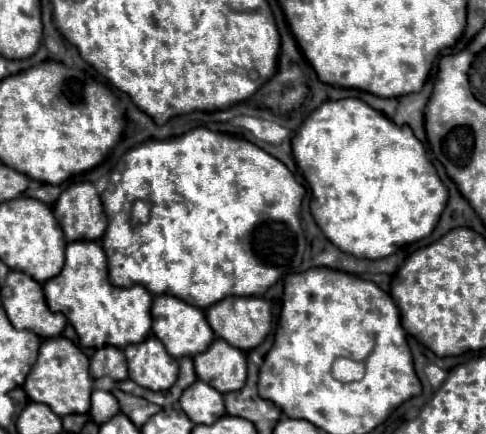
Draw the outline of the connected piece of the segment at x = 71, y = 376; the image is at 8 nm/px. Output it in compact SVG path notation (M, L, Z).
M57 336L41 344L37 362L33 364L23 384L33 402L47 404L57 416L89 412L89 396L93 392L93 378L89 374L89 358L67 338Z

